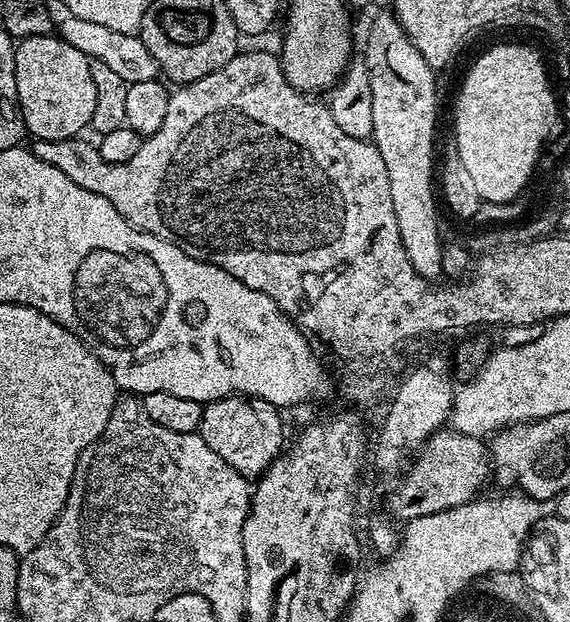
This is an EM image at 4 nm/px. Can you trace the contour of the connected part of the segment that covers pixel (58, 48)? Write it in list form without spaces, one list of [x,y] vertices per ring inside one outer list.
[[[51,33],[19,39],[16,48],[16,79],[24,129],[33,139],[41,142],[66,140],[83,135],[84,129],[87,131],[91,127],[94,116],[94,79],[90,77],[90,60],[64,38]]]

